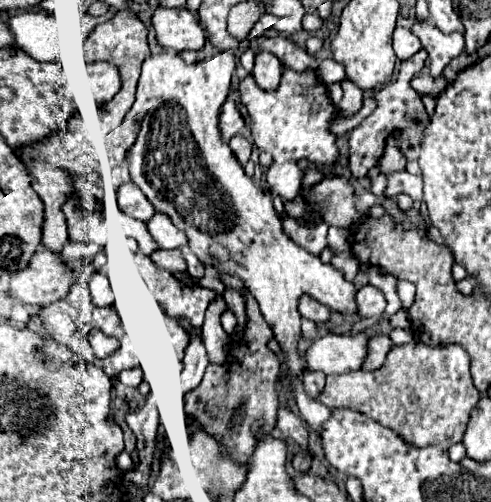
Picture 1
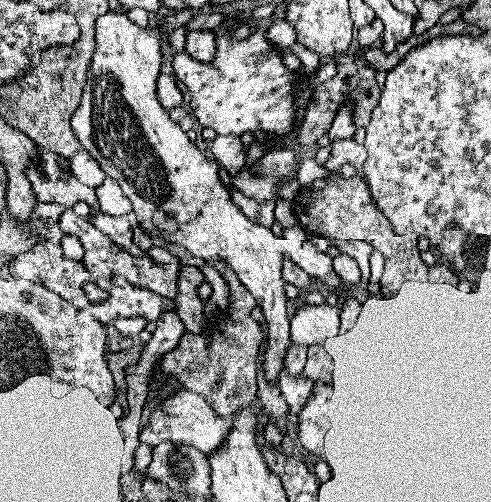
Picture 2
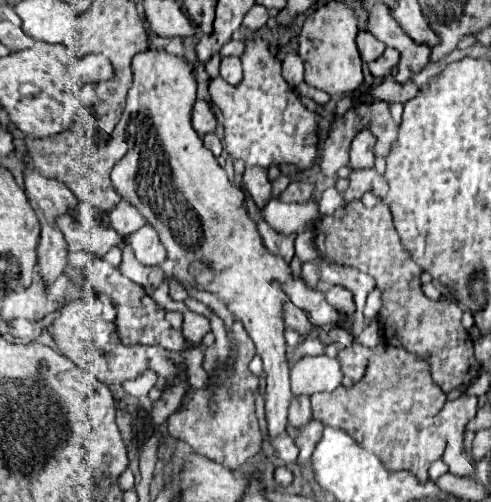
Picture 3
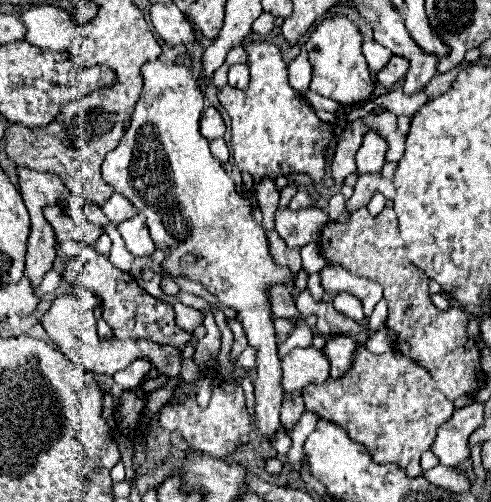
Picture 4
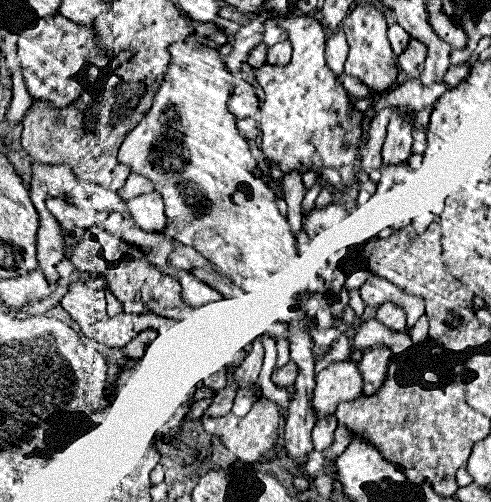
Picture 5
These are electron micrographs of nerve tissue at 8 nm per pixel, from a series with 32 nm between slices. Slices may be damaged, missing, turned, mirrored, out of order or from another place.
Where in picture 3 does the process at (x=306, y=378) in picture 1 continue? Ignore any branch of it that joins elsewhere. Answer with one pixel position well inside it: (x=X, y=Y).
(x=300, y=411)

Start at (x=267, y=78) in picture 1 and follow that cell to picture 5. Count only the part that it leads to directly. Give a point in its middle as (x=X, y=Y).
(x=280, y=53)

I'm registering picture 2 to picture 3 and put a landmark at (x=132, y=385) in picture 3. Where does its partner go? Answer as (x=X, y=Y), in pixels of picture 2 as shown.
(x=121, y=323)

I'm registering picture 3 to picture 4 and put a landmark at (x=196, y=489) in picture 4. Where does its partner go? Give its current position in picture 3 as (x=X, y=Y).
(x=204, y=497)

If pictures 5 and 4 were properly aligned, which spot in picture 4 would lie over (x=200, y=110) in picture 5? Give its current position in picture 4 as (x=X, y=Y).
(x=175, y=134)

